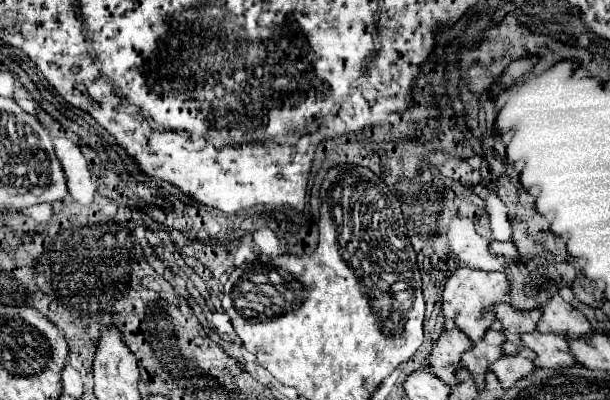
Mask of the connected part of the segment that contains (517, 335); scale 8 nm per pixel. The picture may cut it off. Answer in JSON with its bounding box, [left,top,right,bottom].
[495,303,541,355]

